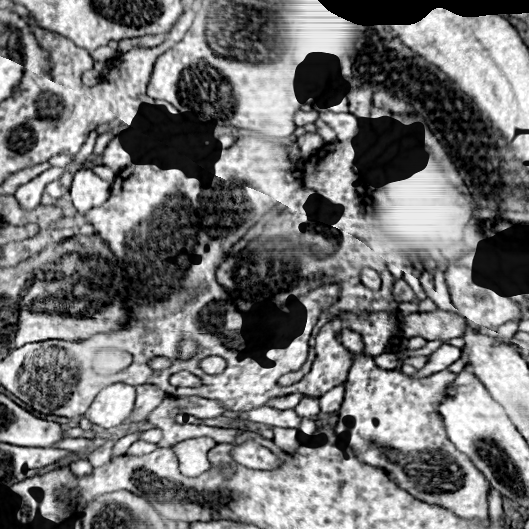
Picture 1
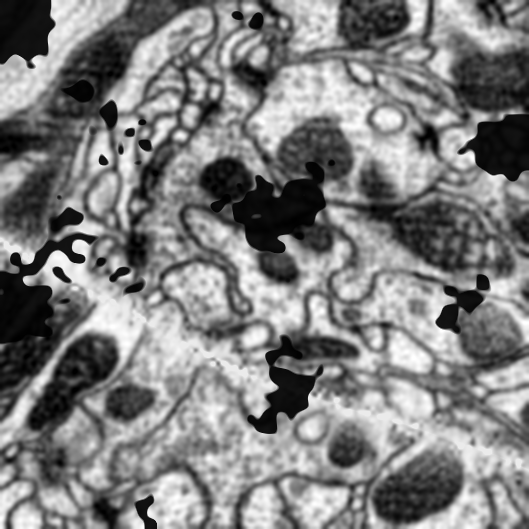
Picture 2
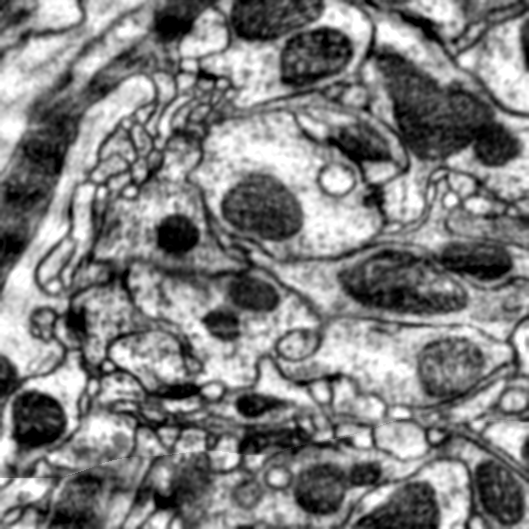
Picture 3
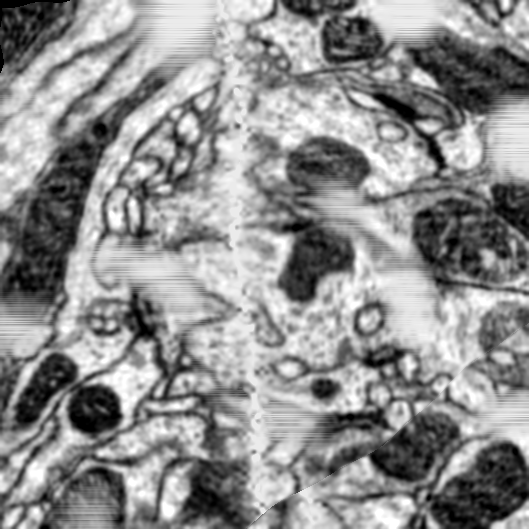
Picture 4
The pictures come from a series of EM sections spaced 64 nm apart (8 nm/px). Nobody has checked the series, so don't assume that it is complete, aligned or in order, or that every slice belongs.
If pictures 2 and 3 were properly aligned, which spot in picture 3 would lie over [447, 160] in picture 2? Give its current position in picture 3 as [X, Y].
[396, 213]

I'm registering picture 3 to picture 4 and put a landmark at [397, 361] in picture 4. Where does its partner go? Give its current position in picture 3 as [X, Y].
[324, 383]

